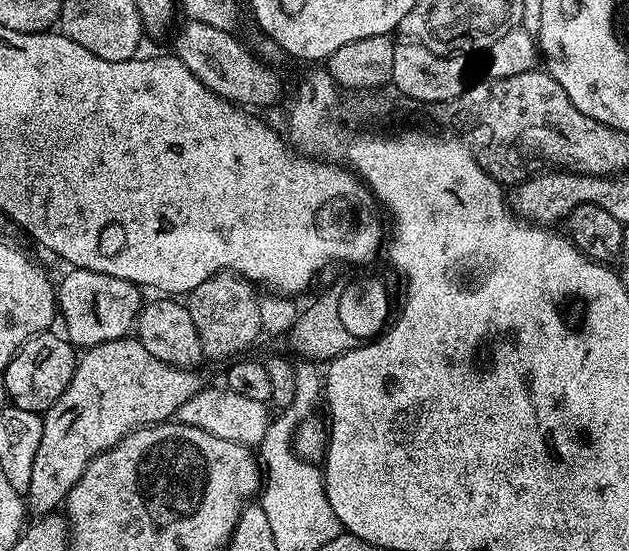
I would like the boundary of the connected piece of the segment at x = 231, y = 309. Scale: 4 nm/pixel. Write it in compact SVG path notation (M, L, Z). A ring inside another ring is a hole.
M226 271L211 275L211 279L203 279L199 287L195 287L187 294L187 308L191 315L191 323L195 323L195 331L199 331L199 343L206 358L236 358L244 354L241 352L257 336L262 336L258 290L252 281L238 273Z

